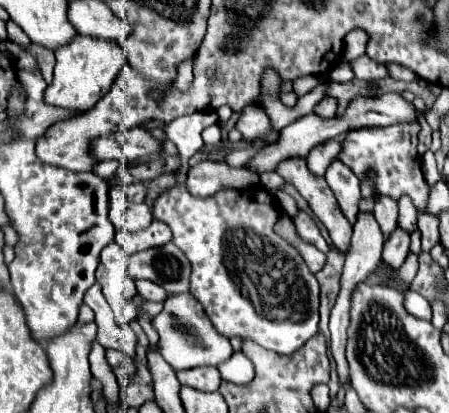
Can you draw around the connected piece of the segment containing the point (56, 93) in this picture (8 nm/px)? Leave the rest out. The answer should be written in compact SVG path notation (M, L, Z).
M75 36L71 44L55 52L55 58L57 58L55 76L53 76L51 86L47 86L43 98L49 106L67 108L67 110L75 110L77 114L83 114L91 110L99 102L99 98L103 98L103 94L107 94L107 90L111 88L113 80L117 78L125 62L125 50L119 42L115 44L109 40Z

